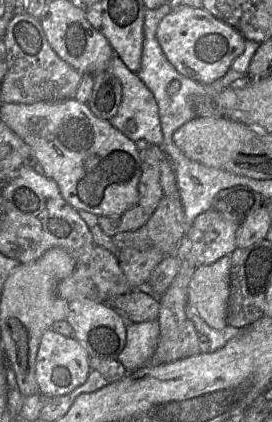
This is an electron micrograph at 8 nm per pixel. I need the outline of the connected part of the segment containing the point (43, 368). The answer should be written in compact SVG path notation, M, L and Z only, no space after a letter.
M52 329L46 330L40 340L35 367L35 378L41 394L57 397L70 393L84 384L91 367L90 356L74 337L65 337Z

